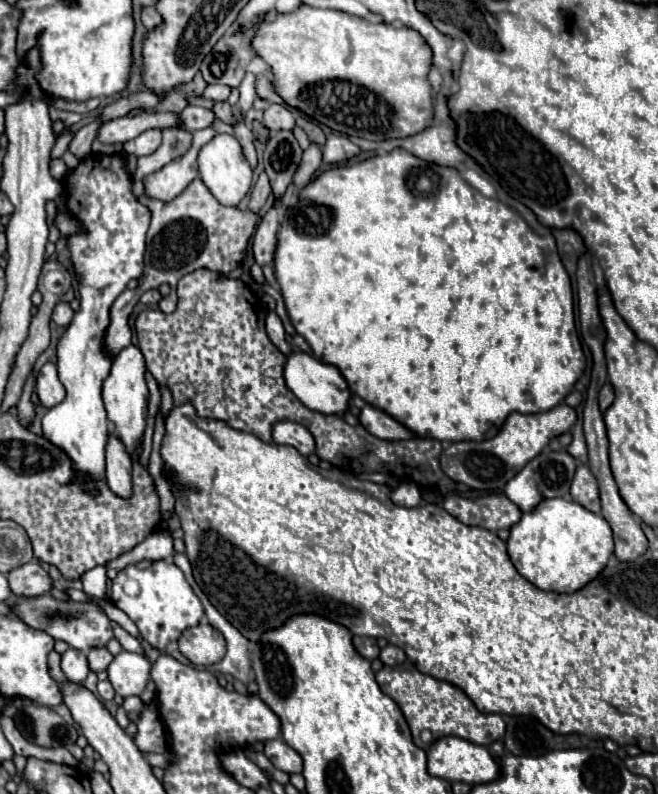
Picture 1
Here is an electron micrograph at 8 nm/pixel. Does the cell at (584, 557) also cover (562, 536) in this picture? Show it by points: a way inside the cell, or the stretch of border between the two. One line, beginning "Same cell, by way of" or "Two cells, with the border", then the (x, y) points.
Same cell, by way of (577, 554)

